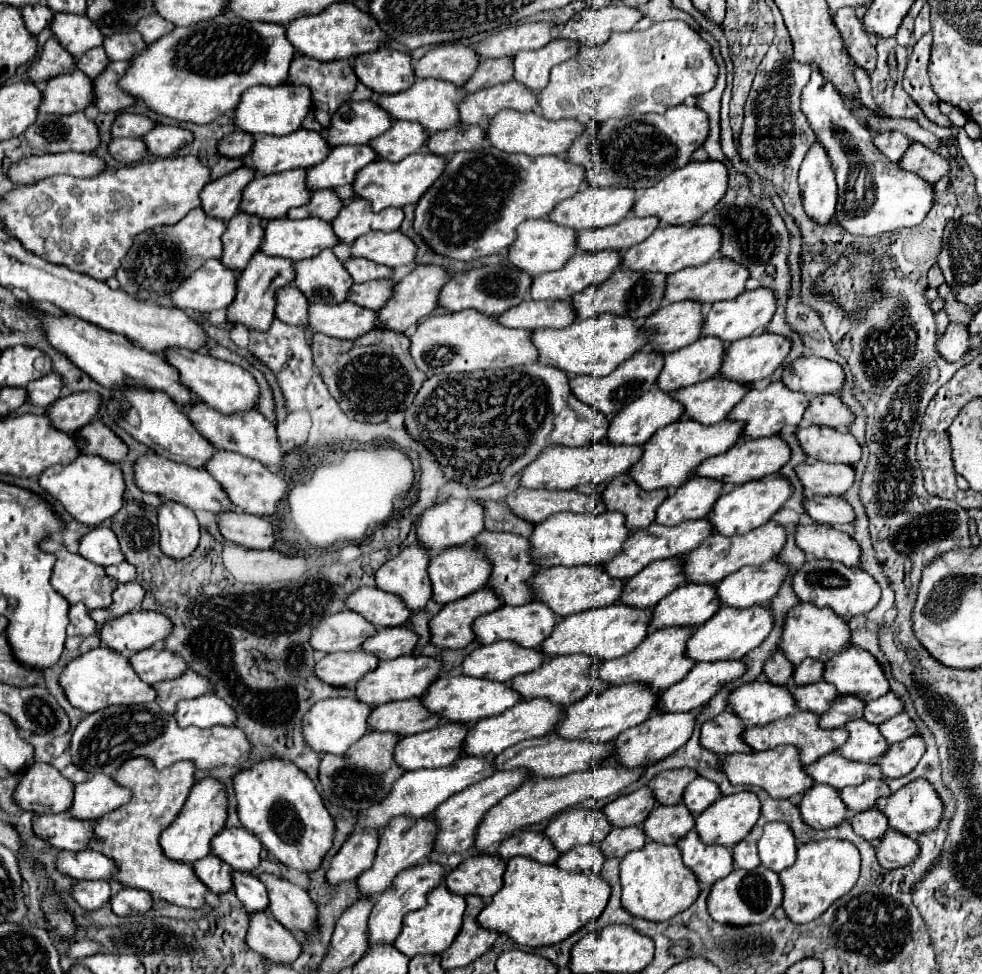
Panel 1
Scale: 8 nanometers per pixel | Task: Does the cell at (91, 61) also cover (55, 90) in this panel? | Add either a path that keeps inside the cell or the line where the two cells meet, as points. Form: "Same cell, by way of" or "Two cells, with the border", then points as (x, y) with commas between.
Two cells, with the border (76, 68), (84, 72), (84, 74), (88, 76), (88, 78), (91, 78), (94, 81)

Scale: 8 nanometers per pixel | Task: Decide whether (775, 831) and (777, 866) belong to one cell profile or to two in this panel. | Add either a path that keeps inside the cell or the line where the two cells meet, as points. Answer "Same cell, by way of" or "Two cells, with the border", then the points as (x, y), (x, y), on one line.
Same cell, by way of (785, 844)

